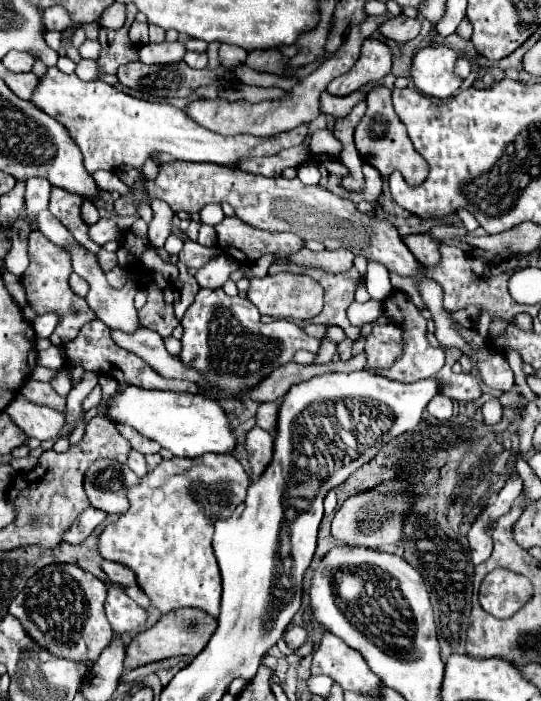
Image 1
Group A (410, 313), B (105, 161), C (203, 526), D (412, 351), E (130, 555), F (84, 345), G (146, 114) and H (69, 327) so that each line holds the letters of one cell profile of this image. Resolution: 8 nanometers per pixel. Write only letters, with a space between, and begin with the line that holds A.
A D
B G
C E
F
H

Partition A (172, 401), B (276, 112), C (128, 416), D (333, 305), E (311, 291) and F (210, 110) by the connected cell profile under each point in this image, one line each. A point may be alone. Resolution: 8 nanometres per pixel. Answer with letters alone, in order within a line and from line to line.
A C
B F
D
E

